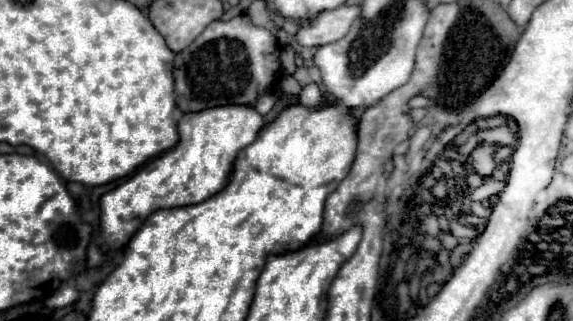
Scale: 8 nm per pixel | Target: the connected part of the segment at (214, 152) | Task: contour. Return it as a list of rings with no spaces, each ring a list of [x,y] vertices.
[[[243,104],[215,106],[183,114],[179,120],[177,146],[141,166],[123,184],[101,198],[103,248],[115,250],[125,246],[135,228],[139,228],[153,210],[199,204],[223,190],[229,182],[237,152],[251,144],[261,128],[263,116],[253,106]]]

